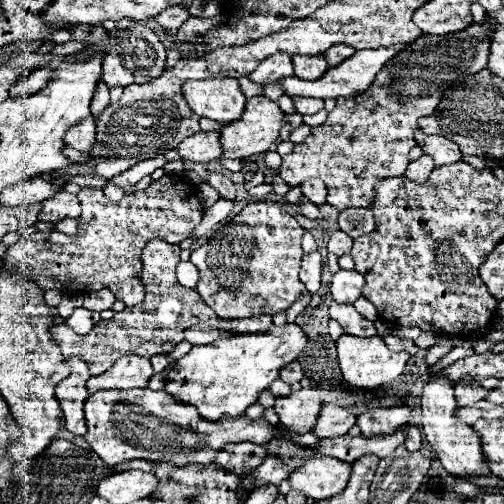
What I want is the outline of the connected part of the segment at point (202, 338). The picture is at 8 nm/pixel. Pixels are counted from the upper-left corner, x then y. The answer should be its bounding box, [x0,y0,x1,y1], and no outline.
[184,327,222,345]

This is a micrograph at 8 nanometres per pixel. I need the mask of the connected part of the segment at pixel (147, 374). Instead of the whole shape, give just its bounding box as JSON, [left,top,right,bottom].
[86,355,154,393]

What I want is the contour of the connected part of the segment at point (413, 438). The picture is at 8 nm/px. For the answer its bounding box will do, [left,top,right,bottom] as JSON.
[404,425,422,451]

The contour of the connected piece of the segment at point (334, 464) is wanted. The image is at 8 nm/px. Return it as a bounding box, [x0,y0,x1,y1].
[288,455,352,501]

